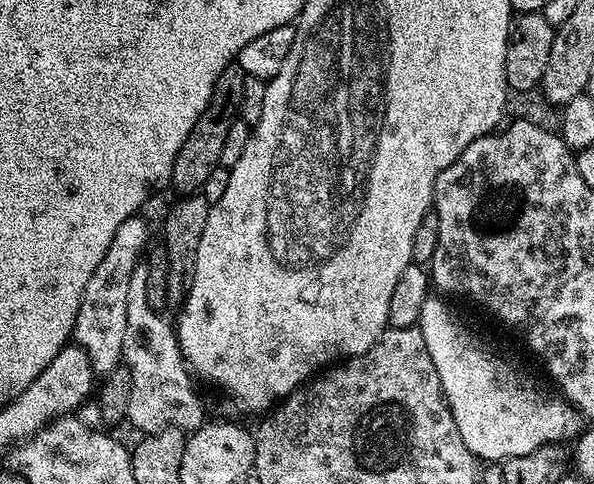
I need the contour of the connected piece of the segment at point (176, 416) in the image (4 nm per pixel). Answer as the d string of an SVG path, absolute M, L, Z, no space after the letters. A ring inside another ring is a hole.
M142 275L132 277L130 291L126 295L126 335L122 335L122 361L133 379L126 421L128 425L132 424L134 428L141 429L139 432L144 435L156 433L159 429L171 425L176 429L191 431L204 424L206 420L204 405L200 402L199 395L192 390L193 378L185 366L173 322L163 321L164 319L161 314L153 311L150 303L146 303L146 279Z

